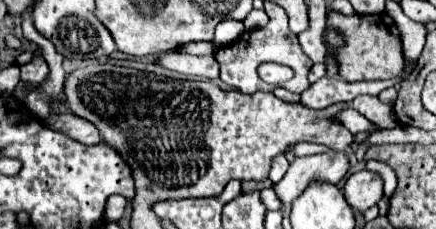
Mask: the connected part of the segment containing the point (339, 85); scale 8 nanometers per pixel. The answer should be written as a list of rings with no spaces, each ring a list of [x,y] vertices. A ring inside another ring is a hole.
[[[323,76],[321,80],[317,80],[315,84],[311,84],[303,94],[301,94],[301,104],[305,104],[307,108],[327,108],[335,102],[353,102],[355,96],[361,94],[369,94],[369,96],[377,96],[381,90],[395,86],[401,80],[401,76],[393,78],[393,80],[383,80],[383,82],[345,82],[339,76]]]

